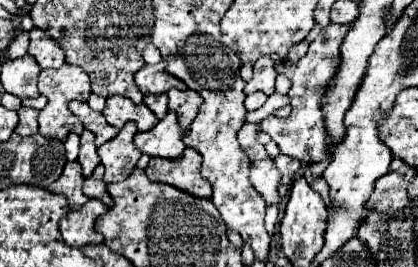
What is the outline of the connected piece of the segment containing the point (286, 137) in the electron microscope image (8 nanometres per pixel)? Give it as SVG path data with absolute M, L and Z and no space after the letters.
M330 23L328 27L322 29L322 33L310 43L308 53L292 63L286 65L286 61L278 61L274 63L276 71L286 75L292 83L288 97L290 97L290 105L292 105L292 115L288 119L275 119L275 115L270 115L260 123L262 131L266 131L280 147L280 151L284 155L290 155L294 159L300 159L304 163L320 163L328 159L330 153L330 141L332 135L326 129L326 119L322 113L322 99L326 95L326 89L330 85L330 81L336 77L338 69L340 69L340 45L348 33L350 25L334 25Z

